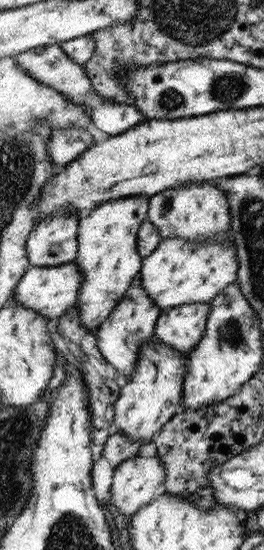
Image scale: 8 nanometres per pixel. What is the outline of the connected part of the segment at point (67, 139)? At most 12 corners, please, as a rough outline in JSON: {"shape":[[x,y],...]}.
{"shape":[[85,128],[53,132],[49,160],[61,169],[97,143]]}

